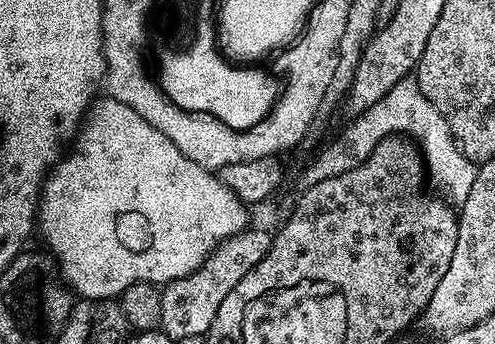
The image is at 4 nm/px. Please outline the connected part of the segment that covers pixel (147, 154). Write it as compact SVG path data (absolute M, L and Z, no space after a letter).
M101 96L89 107L89 113L85 115L77 132L75 145L53 167L45 185L41 187L36 225L39 227L39 234L41 230L42 236L49 241L48 253L55 259L60 277L74 295L85 300L113 300L136 282L164 284L193 274L220 242L227 240L232 234L240 234L250 225L249 214L245 210L248 210L246 203L232 194L214 171L195 164L195 160L187 160L187 156L183 156L183 152L179 152L179 148L175 148L175 144L171 144L171 140L167 140L167 136L163 136L159 128L151 128L151 124L147 124L147 120L143 120L143 116L139 116L139 112L135 112L127 104L111 96Z

